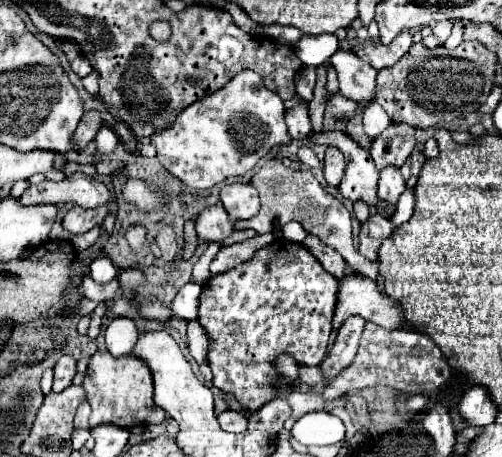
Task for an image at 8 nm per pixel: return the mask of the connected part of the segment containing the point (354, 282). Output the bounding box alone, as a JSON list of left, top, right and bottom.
[333,275,405,331]

